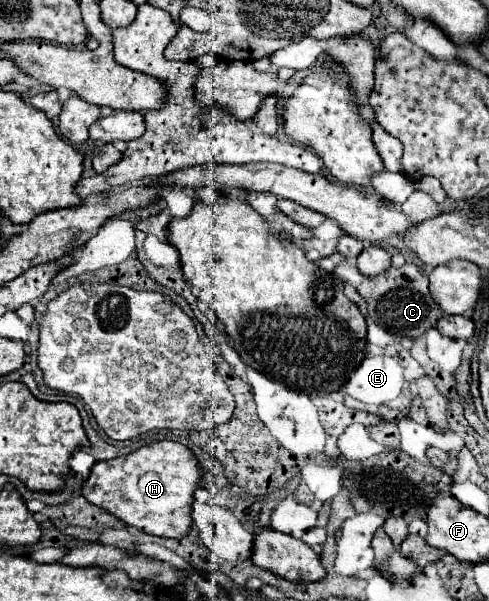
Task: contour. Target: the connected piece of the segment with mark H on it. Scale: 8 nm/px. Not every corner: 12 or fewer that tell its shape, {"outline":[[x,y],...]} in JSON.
{"outline":[[161,440],[95,462],[89,502],[155,536],[189,532],[203,474]]}

